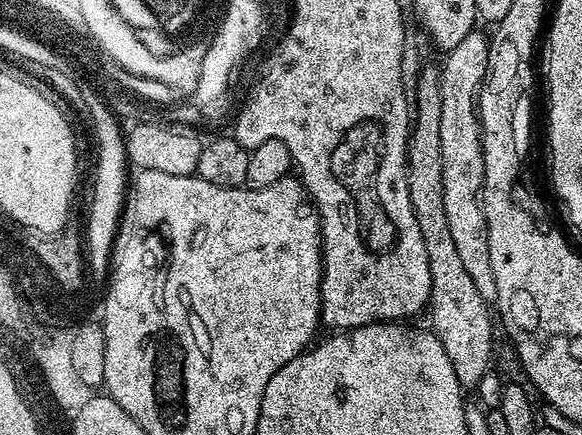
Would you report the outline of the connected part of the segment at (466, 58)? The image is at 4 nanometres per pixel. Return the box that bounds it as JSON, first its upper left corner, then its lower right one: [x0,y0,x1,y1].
[439,31,497,303]

